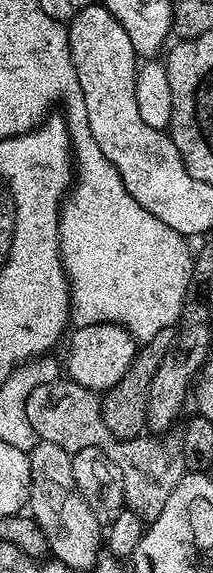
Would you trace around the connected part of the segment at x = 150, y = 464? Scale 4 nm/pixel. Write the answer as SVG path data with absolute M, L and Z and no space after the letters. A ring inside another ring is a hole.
M60 377L53 383L43 383L27 398L25 420L39 434L38 438L45 443L61 445L61 449L72 453L92 447L101 449L105 457L113 461L121 469L121 477L125 481L126 510L140 515L144 521L159 516L165 509L165 501L177 489L183 480L183 452L178 438L140 437L137 439L118 439L109 433L103 420L103 404L96 392L85 389L85 385L77 385L70 378Z

